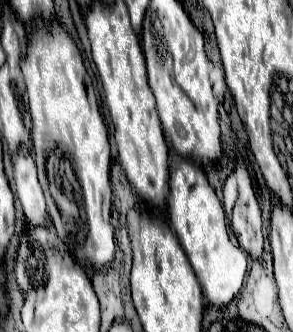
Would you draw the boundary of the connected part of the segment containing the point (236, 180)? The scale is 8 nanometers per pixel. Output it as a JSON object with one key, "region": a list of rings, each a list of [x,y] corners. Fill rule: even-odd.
{"region":[[[240,160],[236,170],[226,178],[224,184],[224,204],[232,206],[230,230],[236,234],[240,246],[250,254],[252,260],[262,256],[262,218],[256,194],[252,190],[252,180],[246,164]]]}

